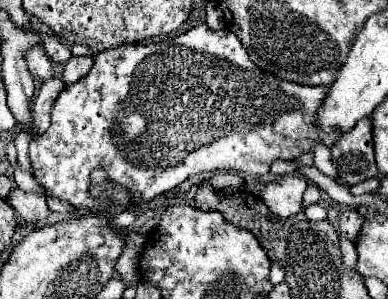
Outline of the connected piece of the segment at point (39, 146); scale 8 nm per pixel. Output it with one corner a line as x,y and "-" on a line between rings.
198,25
194,29
190,29
184,35
178,35
170,41
164,43
150,43
150,45
136,45
136,47
116,47
110,51
102,51
94,57
94,67
92,71
82,77
80,81
76,81
74,85
66,87
60,97
54,103
52,109
52,125
48,127
46,133
42,133
38,139
34,139
30,143
30,161
32,161
32,169
34,169
34,177
40,181
40,185
46,189
48,195
60,197
68,203
72,203
76,209
84,209
84,211
92,211
92,213
106,213
110,211
110,203
102,201
102,199
94,199
88,193
90,187
90,171
96,167
106,169
110,181
124,185
126,189
130,189
136,197
138,203
146,203
158,195
162,195
164,191
174,189
176,185
180,185
182,181
186,181
192,175
200,175
200,173
210,173
210,171
238,171
244,173
246,177
262,177
270,171
270,165
276,159
284,159
284,161
296,161
300,159
304,153
310,153
314,149
314,145
322,143
328,149
342,137
342,133
338,131
320,131
320,127
316,125
316,115
318,115
318,107
322,105
322,101
328,97
330,87
328,85
320,85
320,87
308,87
308,85
298,85
292,81
284,81
280,77
274,77
270,73
264,73
260,67
256,67
252,63
252,59
248,57
242,41
226,29
214,31
208,25

